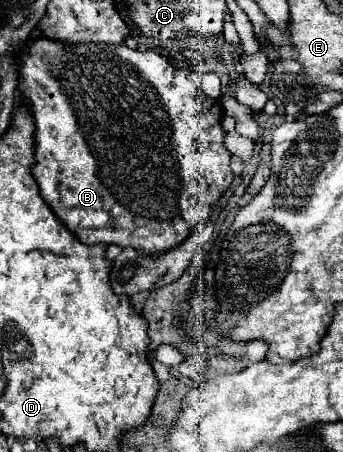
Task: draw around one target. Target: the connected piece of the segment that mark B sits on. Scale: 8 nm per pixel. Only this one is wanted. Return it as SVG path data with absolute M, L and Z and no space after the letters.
M40 35L40 41L26 41L26 45L16 53L18 63L18 89L22 97L26 99L26 105L30 107L30 113L34 117L34 167L32 175L40 187L42 199L52 207L54 215L70 229L78 239L82 239L84 245L118 245L118 247L132 247L140 251L142 255L162 255L180 243L186 241L186 237L192 233L196 225L200 225L204 219L210 217L210 211L214 205L218 205L218 199L224 195L224 191L232 185L234 173L230 169L230 151L224 147L226 131L222 127L222 105L220 99L210 99L204 95L204 91L192 81L192 71L180 71L174 69L166 57L154 53L154 51L136 51L128 49L126 45L108 45L108 43L84 43L84 45L70 45L60 43L54 39L46 39Z

